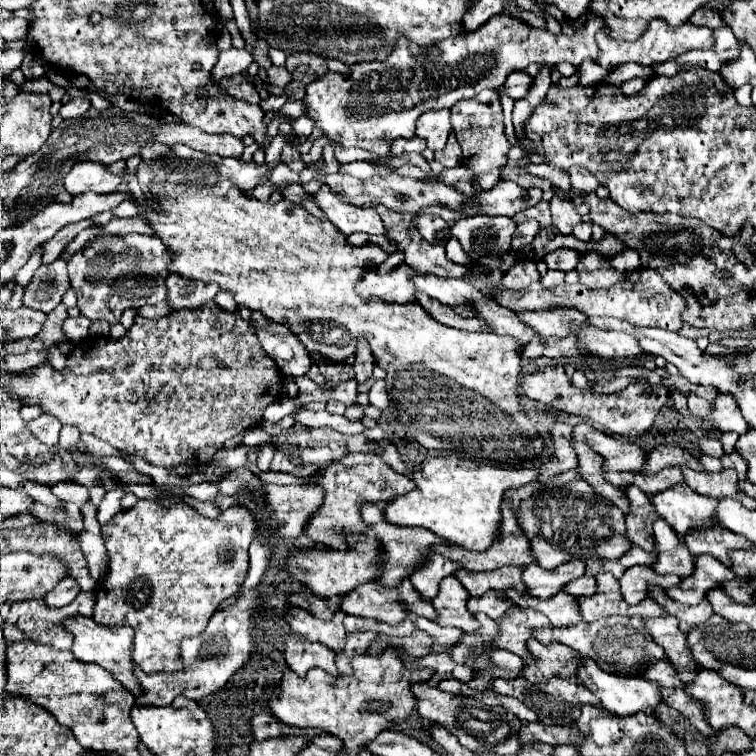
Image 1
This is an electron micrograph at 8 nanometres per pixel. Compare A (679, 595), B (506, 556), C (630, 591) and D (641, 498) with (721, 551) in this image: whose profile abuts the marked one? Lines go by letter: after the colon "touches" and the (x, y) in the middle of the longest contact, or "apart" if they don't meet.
A: touches (715, 558)
B: apart
C: apart
D: apart

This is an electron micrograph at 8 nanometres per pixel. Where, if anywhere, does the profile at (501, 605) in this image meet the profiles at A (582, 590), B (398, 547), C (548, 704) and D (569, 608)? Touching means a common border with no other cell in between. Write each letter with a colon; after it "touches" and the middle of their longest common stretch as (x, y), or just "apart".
A: apart
B: apart
C: apart
D: apart

